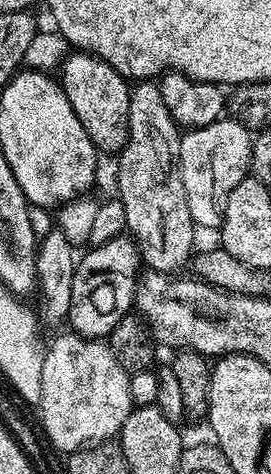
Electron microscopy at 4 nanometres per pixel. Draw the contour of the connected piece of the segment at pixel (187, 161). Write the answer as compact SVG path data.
M222 117L211 125L194 127L182 134L179 169L183 177L183 189L187 189L187 205L198 228L220 228L227 209L227 197L231 197L231 189L235 189L235 185L239 185L239 181L250 174L253 141L250 128L233 117Z

